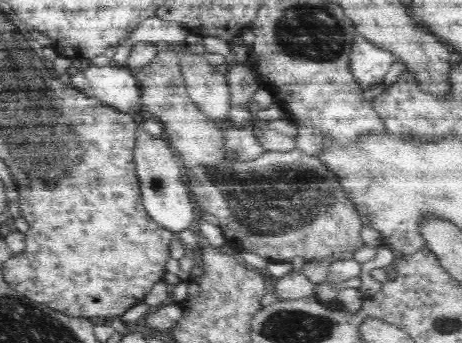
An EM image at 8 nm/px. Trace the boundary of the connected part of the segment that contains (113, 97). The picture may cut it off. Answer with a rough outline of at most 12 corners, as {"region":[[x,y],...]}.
{"region":[[93,64],[89,93],[128,114],[140,105],[140,83],[129,67]]}

